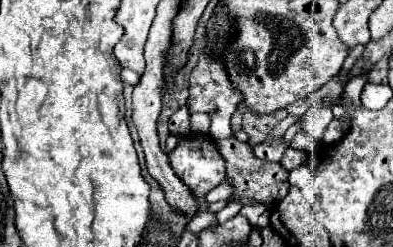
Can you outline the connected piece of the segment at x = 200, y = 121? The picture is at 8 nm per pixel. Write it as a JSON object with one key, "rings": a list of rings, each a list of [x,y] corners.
{"rings":[[[207,113],[191,115],[191,133],[195,133],[195,135],[203,135],[203,137],[211,137],[209,125],[211,125],[211,119],[209,119]]]}

